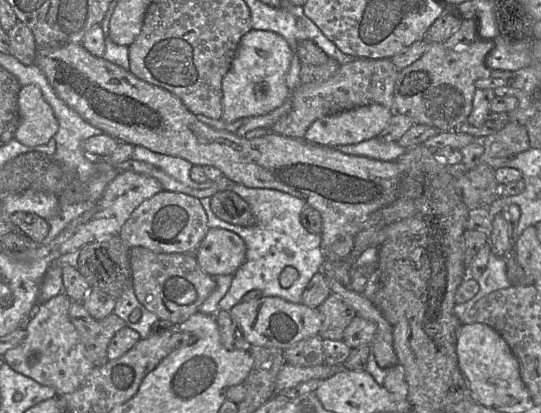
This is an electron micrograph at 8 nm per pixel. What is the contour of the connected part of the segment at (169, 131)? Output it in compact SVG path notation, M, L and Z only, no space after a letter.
M71 43L55 48L41 48L39 51L36 47L36 60L34 64L36 64L39 67L39 69L44 73L57 96L61 100L63 100L71 109L77 112L85 121L87 121L92 126L102 130L104 134L110 135L123 143L129 143L134 146L141 146L155 153L183 158L192 163L193 165L214 166L218 168L223 173L223 175L225 175L231 181L245 185L247 187L276 189L301 198L306 202L307 205L310 205L311 207L315 208L321 214L321 249L325 252L325 258L326 250L330 246L332 246L337 240L339 240L347 234L352 234L356 236L356 234L359 233L359 231L363 228L364 224L372 214L374 214L381 208L392 204L398 196L400 169L399 164L396 161L389 162L364 156L346 154L331 146L325 146L309 142L304 138L297 139L293 137L288 137L274 132L268 132L265 136L262 137L247 139L245 136L242 137L236 135L235 132L233 133L226 130L214 129L198 120L197 116L194 115L191 111L189 111L186 108L186 106L182 103L182 101L168 90L149 84L137 78L129 70L125 70L124 68L112 62L109 62L103 57L96 57L92 55L84 48L82 44Z

